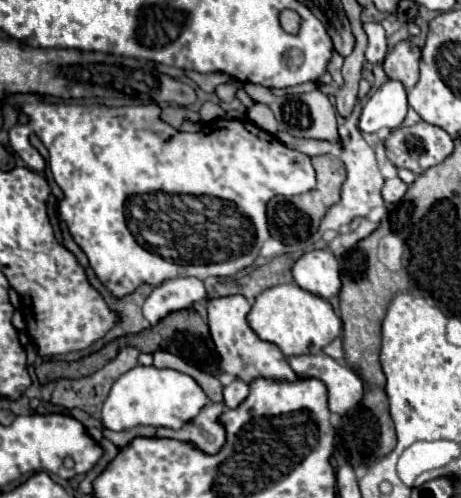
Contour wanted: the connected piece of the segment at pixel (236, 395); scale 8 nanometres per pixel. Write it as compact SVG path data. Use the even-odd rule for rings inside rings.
M234 381L234 383L230 383L228 387L224 387L224 405L226 407L238 407L246 397L248 397L248 383L244 383L244 381Z

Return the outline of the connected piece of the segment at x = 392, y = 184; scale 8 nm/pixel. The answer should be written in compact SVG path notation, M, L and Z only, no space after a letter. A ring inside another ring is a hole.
M394 177L394 179L388 179L388 181L384 183L382 197L384 197L386 203L398 203L398 201L404 197L406 189L408 189L408 185L406 185L404 181L400 181L398 177Z

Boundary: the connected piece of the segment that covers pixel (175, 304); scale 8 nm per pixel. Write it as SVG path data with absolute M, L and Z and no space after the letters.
M178 277L170 279L150 293L142 305L142 313L150 325L158 325L166 315L188 309L192 303L206 297L204 283L196 277Z

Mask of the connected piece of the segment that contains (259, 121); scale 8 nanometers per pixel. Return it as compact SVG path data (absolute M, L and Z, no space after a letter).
M256 103L254 107L248 109L248 119L258 125L262 131L270 133L270 135L276 135L278 133L278 125L276 125L276 119L274 119L274 113L270 111L268 105L262 105L262 103Z

